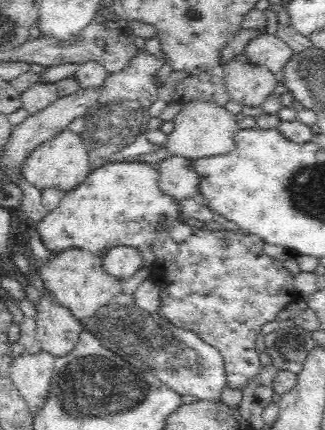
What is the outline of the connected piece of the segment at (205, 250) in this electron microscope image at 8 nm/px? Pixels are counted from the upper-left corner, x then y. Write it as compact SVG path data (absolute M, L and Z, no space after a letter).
M135 160L108 161L90 171L85 180L64 194L61 204L32 227L51 254L68 248L80 248L102 257L110 248L131 246L151 248L155 254L151 279L161 291L159 314L181 329L193 331L201 341L215 347L223 356L227 387L241 391L261 370L257 336L263 326L275 321L279 312L291 302L302 298L295 288L295 275L285 269L283 261L263 251L265 243L257 235L235 233L233 230L203 230L181 220L181 205L177 199L159 189L159 171L153 164Z

